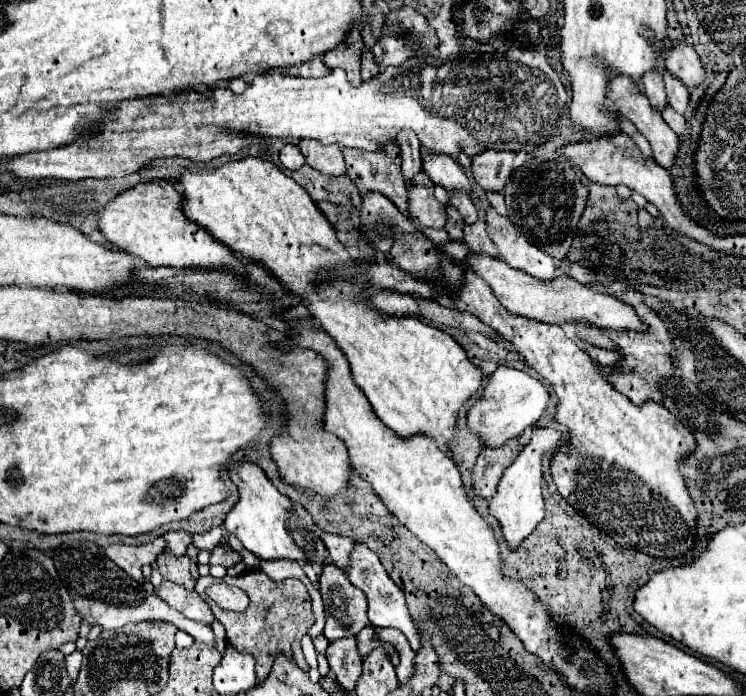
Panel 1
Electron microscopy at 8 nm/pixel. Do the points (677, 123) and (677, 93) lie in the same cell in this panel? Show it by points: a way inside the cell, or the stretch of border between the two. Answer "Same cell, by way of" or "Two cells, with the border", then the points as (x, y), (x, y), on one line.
Two cells, with the border (669, 107), (674, 109), (675, 112), (680, 113), (680, 115), (685, 116)

